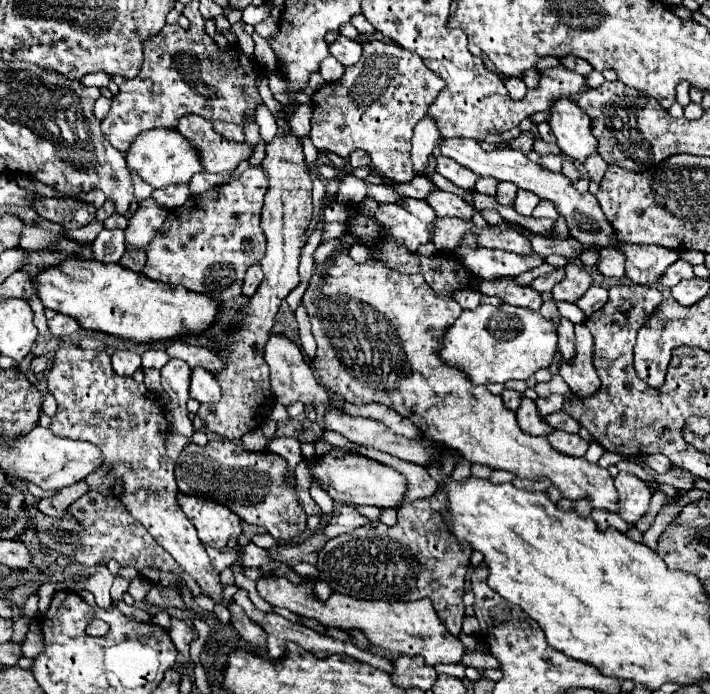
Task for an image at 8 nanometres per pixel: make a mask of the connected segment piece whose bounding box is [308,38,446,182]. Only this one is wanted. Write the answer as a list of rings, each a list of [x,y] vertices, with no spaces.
[[[364,38],[360,40],[360,44],[362,60],[358,60],[358,64],[350,68],[344,68],[344,76],[340,80],[328,82],[314,92],[312,130],[308,136],[318,150],[334,152],[340,158],[348,158],[354,150],[364,150],[370,156],[368,168],[372,174],[378,174],[392,182],[408,182],[414,178],[410,160],[412,130],[426,116],[426,110],[434,102],[434,96],[438,96],[438,92],[442,92],[446,84],[442,84],[442,78],[434,76],[434,72],[430,72],[416,54],[396,44],[386,44],[378,38]]]

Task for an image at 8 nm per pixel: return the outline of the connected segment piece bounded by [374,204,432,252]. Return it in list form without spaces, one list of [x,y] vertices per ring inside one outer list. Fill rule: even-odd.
[[[380,204],[374,220],[378,220],[378,224],[382,224],[382,228],[386,228],[390,236],[394,236],[394,240],[402,240],[406,248],[410,248],[410,252],[416,252],[420,244],[430,242],[432,226],[420,222],[398,204]]]

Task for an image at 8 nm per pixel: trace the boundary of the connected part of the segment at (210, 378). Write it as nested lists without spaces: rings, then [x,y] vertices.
[[[204,368],[192,370],[192,382],[190,382],[190,398],[198,400],[200,404],[218,402],[220,400],[220,384],[214,374],[206,372]]]

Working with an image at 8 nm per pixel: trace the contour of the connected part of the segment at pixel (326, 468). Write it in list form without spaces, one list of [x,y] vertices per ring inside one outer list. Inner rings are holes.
[[[340,448],[332,450],[330,454],[314,460],[314,462],[308,462],[308,468],[310,468],[312,476],[322,482],[322,486],[330,494],[330,498],[350,502],[350,504],[368,504],[368,506],[396,510],[402,506],[406,486],[408,486],[406,478],[398,470],[384,466],[376,460],[370,460],[366,456],[340,450]]]

